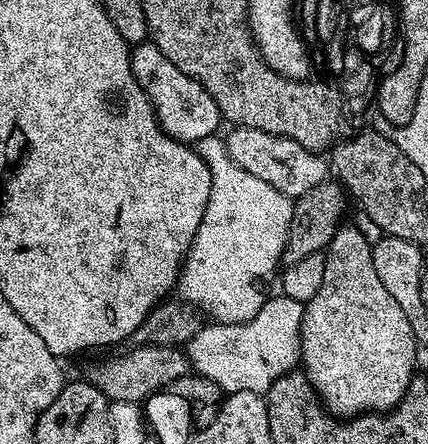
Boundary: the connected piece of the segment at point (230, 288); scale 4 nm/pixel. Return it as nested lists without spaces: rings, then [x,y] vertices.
[[[213,135],[194,145],[210,167],[212,186],[202,223],[184,257],[178,293],[205,318],[221,325],[241,325],[254,319],[256,311],[264,306],[268,280],[281,268],[293,202],[282,191],[274,191],[270,183],[242,171],[228,158],[227,144],[218,138]]]

